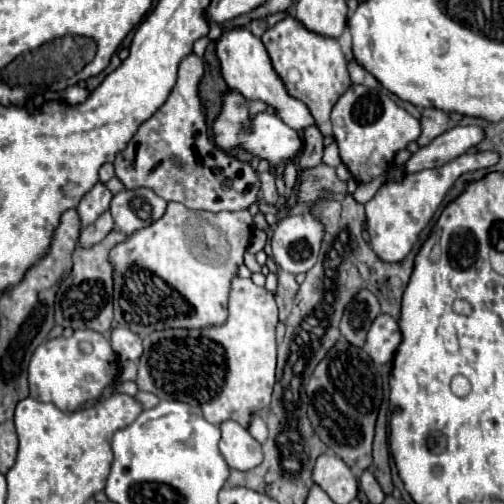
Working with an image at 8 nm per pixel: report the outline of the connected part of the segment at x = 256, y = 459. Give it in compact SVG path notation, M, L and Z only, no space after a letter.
M225 420L219 424L221 428L221 442L219 450L229 468L235 470L253 470L261 464L263 452L261 444L235 420Z

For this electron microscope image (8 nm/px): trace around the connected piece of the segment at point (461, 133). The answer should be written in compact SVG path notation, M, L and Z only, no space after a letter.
M455 126L437 136L429 146L419 148L405 164L405 172L419 172L425 168L441 168L443 164L459 158L469 148L485 138L479 126Z

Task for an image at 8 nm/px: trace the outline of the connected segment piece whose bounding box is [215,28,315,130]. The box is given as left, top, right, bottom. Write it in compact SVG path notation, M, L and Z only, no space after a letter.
M247 28L223 30L221 36L215 40L215 52L221 62L221 72L223 72L223 78L229 88L239 90L247 100L267 102L269 106L273 106L277 110L277 116L295 130L303 130L309 124L315 124L307 106L301 100L289 96L287 90L283 88L283 82L279 80L279 76L275 76L275 72L271 72L271 60L267 56L267 50L263 48L263 42L257 36L253 36Z

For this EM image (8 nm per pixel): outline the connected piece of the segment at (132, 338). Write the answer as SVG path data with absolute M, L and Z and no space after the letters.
M113 328L111 332L111 346L115 350L115 354L119 356L119 360L133 360L137 362L139 356L143 354L143 344L141 338L135 336L131 330L127 328Z

